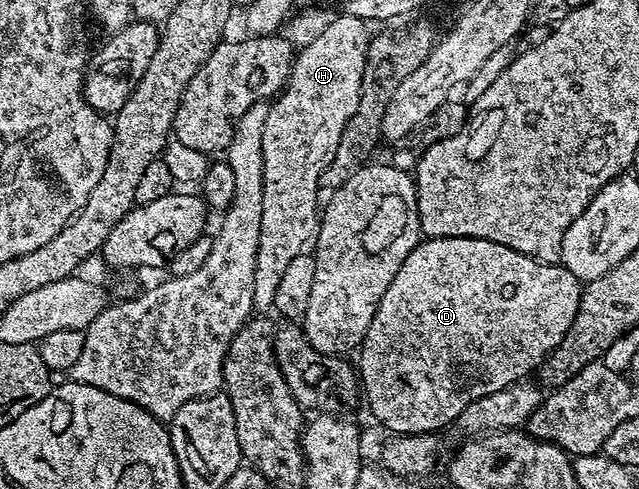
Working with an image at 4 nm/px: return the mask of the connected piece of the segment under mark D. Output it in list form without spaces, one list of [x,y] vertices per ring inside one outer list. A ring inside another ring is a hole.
[[[438,237],[425,238],[419,242],[402,267],[395,273],[390,287],[382,294],[381,303],[374,313],[373,321],[366,330],[364,340],[358,348],[358,383],[362,395],[368,398],[368,407],[372,415],[385,427],[397,435],[431,435],[443,432],[443,427],[452,427],[456,418],[470,405],[470,401],[478,401],[478,397],[486,397],[486,393],[498,393],[498,389],[506,389],[506,385],[514,385],[527,380],[528,375],[539,368],[540,363],[566,337],[566,329],[574,325],[574,313],[578,313],[578,301],[582,283],[577,280],[568,268],[555,263],[539,263],[530,255],[523,255],[506,245],[498,245],[494,241],[475,239],[474,237]]]

